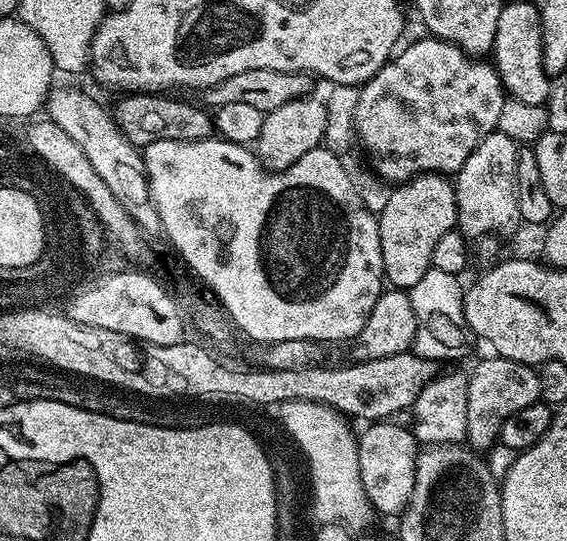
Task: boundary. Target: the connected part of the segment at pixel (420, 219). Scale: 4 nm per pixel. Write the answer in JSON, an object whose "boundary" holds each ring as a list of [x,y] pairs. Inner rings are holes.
{"boundary":[[[418,174],[408,182],[394,185],[385,202],[385,207],[379,210],[377,227],[379,228],[379,248],[383,252],[384,281],[390,287],[408,291],[409,287],[419,284],[423,276],[431,269],[431,252],[435,252],[435,243],[448,230],[457,224],[457,187],[444,174]]]}

